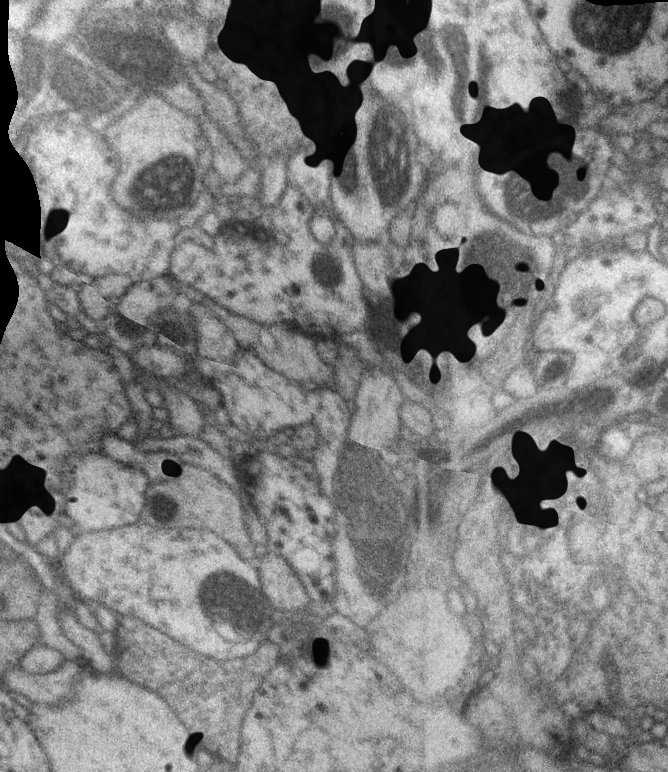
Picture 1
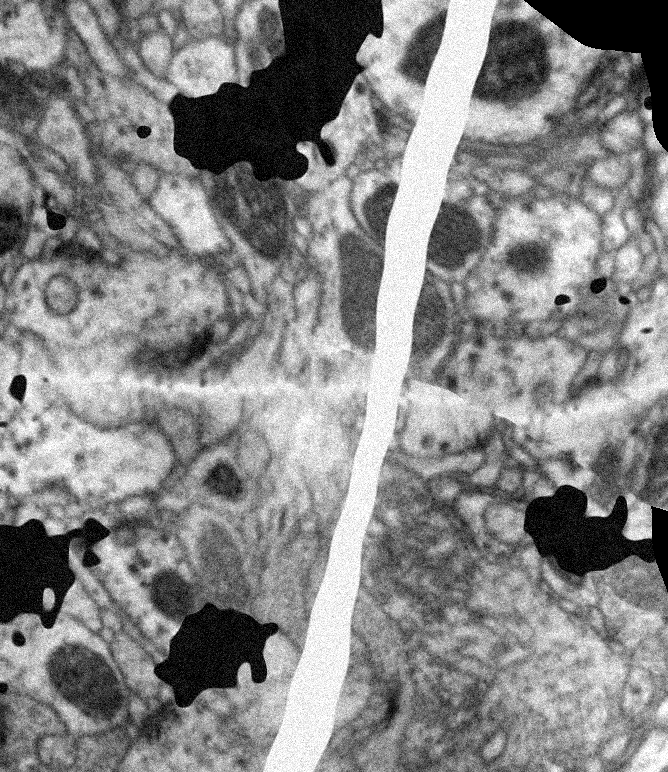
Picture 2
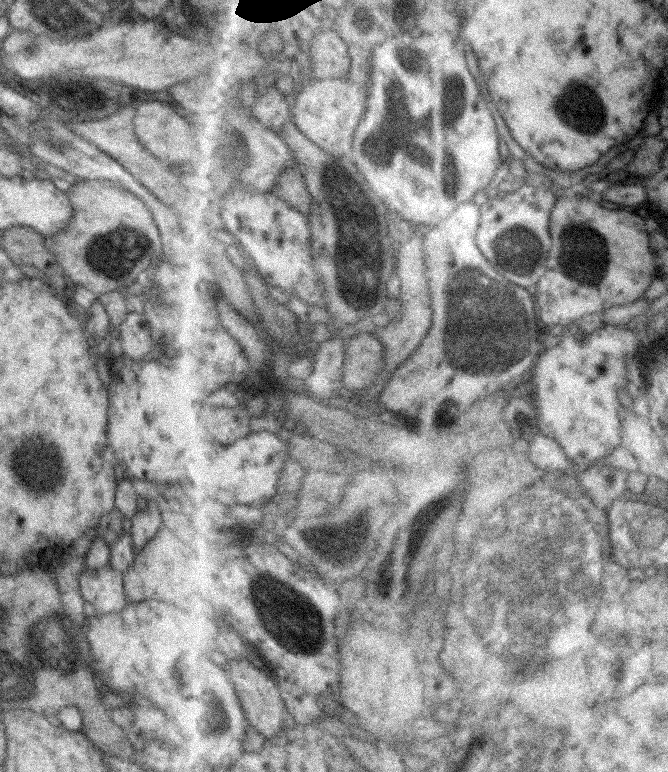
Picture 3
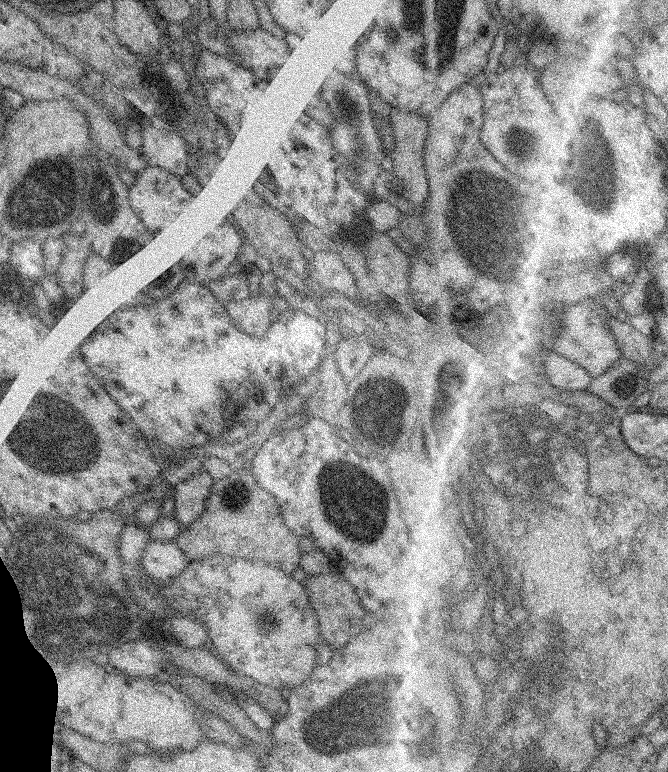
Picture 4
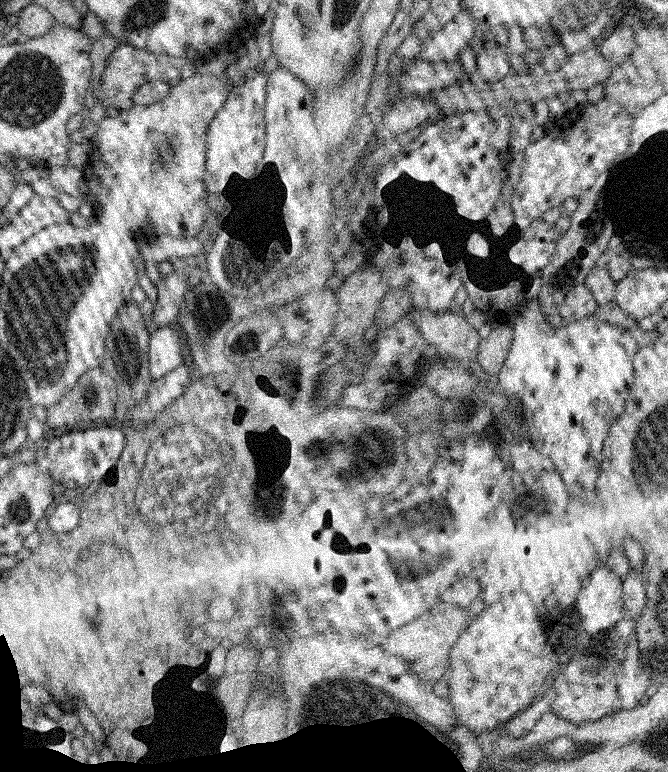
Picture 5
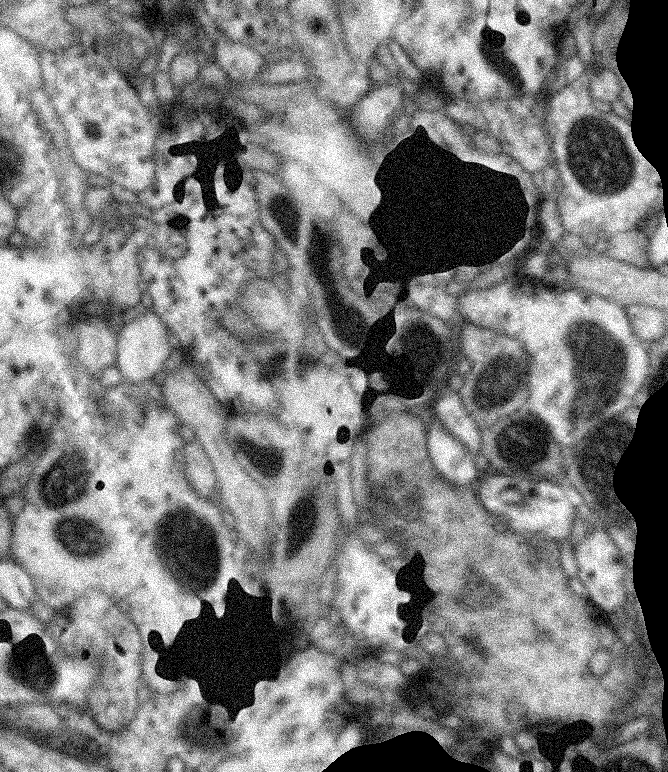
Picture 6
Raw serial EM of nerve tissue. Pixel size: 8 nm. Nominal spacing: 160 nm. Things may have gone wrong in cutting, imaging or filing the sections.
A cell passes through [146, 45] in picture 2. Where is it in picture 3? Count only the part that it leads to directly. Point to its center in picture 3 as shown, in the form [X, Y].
[269, 109]

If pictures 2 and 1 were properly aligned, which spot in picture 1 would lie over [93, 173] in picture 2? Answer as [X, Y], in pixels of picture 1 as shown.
[227, 137]

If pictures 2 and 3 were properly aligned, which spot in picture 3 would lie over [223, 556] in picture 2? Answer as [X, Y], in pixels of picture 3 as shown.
[335, 577]

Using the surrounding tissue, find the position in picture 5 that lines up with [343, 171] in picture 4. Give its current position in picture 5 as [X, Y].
[414, 170]

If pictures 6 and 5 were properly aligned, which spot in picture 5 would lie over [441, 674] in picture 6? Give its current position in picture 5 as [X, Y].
[157, 663]

